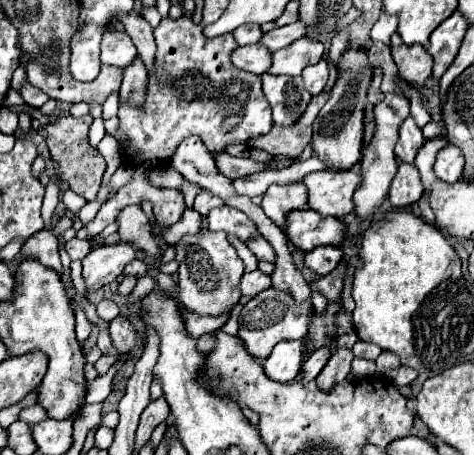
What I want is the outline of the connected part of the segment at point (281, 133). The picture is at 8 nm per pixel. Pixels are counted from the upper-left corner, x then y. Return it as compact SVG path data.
M330 91L312 97L310 105L306 107L306 113L302 113L302 117L294 125L290 125L290 127L272 125L270 133L266 133L262 137L254 137L254 141L248 141L246 145L262 149L262 151L270 153L272 157L286 155L286 157L296 159L308 145L310 135L312 135L312 123L316 119L318 111L328 101L328 97L330 97Z

